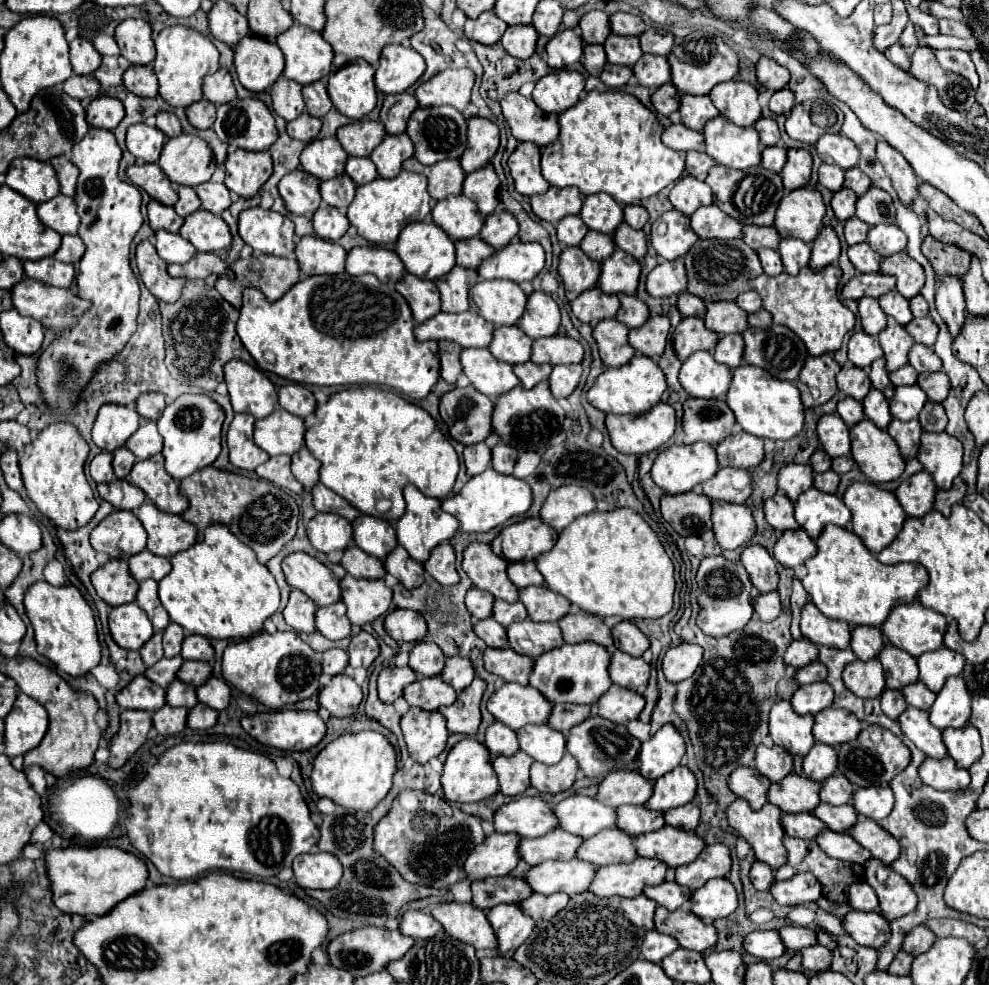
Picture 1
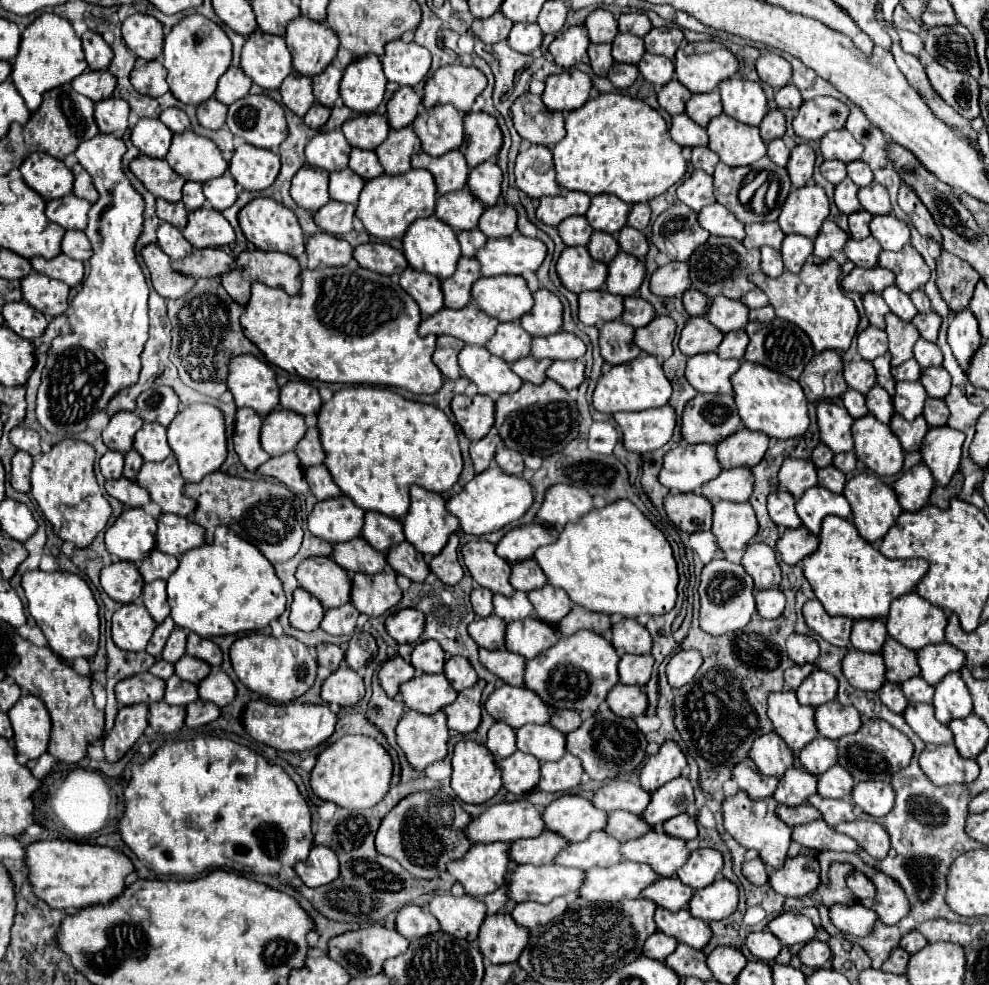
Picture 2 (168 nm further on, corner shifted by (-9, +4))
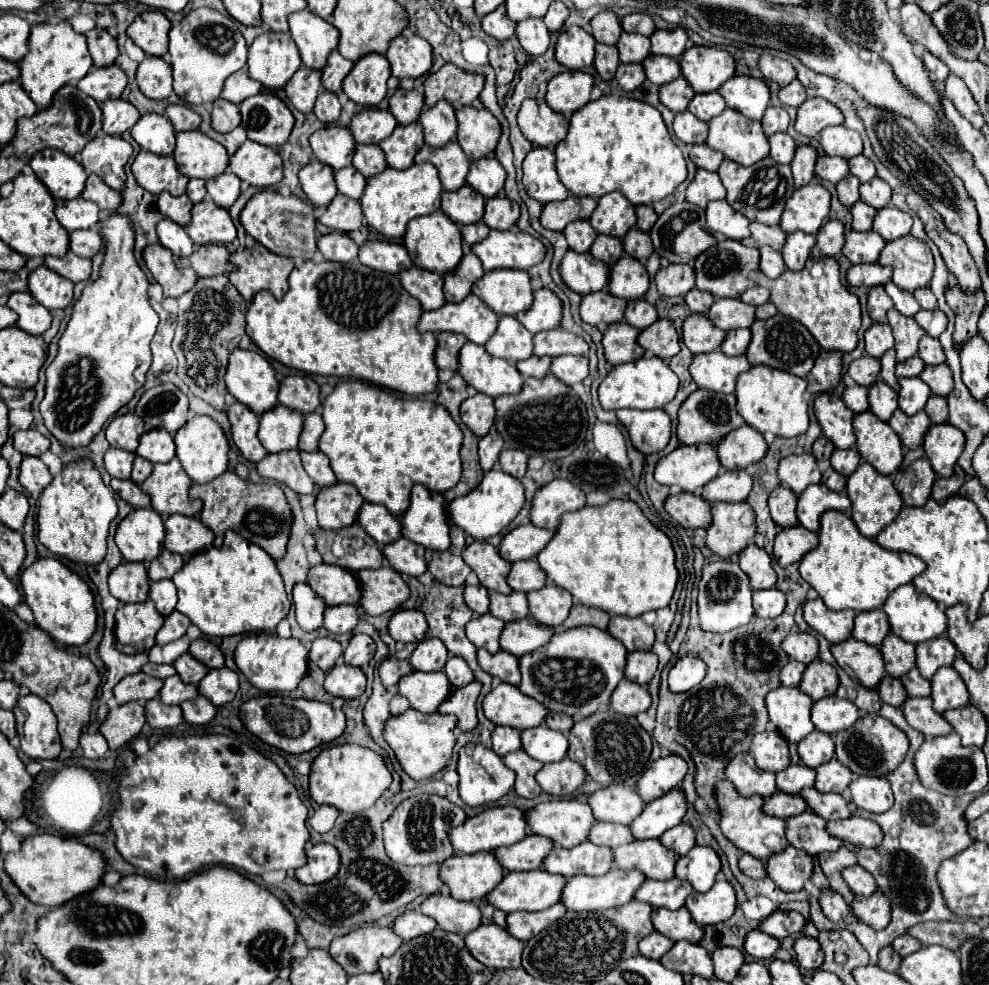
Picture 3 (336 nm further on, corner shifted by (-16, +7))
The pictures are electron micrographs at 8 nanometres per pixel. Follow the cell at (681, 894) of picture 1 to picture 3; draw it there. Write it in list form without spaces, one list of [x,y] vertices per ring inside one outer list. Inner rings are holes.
[[[678,877],[670,881],[656,881],[656,879],[646,879],[642,883],[640,891],[634,895],[634,899],[650,903],[654,909],[666,907],[666,909],[680,909],[684,907],[684,901],[688,895],[692,895],[694,889],[688,881],[682,881]]]

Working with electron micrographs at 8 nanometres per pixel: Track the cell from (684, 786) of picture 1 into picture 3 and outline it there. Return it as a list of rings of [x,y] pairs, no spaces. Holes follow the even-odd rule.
[[[680,787],[670,789],[666,795],[646,803],[642,815],[638,815],[630,829],[636,839],[656,839],[664,831],[676,827],[686,815],[686,795]]]

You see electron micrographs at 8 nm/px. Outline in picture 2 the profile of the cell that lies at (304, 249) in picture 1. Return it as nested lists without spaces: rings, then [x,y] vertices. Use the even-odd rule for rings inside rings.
[[[327,232],[313,234],[305,246],[307,246],[311,270],[321,268],[321,266],[347,266],[353,258],[351,244]]]

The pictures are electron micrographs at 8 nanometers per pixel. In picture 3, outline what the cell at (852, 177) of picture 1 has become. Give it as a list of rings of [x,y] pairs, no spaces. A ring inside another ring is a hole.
[[[856,155],[856,157],[852,157],[848,163],[850,163],[850,173],[856,175],[862,183],[874,179],[876,167],[874,167],[874,163],[872,163],[870,159],[866,159],[864,155]]]

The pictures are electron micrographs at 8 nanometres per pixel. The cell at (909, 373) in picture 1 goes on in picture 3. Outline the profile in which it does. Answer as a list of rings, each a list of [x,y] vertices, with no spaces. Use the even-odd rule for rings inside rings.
[[[916,355],[908,361],[902,361],[896,365],[896,377],[918,377],[924,369],[924,361]]]

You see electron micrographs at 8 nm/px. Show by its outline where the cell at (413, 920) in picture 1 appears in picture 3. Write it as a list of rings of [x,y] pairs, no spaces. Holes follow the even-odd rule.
[[[404,911],[394,921],[394,931],[404,939],[410,941],[418,935],[434,931],[438,925],[434,919],[428,919],[428,915],[422,915],[420,911]]]

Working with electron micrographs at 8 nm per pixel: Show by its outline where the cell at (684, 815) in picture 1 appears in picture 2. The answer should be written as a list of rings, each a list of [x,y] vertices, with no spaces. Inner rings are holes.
[[[679,814],[677,818],[671,818],[669,822],[663,824],[663,832],[673,836],[673,838],[681,838],[681,840],[693,840],[697,838],[697,824],[693,816],[687,814]]]

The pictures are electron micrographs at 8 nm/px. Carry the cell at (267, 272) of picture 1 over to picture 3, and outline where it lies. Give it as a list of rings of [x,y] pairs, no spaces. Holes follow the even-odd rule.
[[[256,243],[252,249],[244,249],[232,255],[234,271],[230,283],[244,299],[252,299],[258,291],[268,289],[276,299],[288,291],[288,277],[294,269],[294,261],[276,255]]]

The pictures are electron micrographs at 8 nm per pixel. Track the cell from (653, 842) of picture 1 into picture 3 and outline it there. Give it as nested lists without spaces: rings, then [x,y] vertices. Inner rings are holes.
[[[642,839],[614,849],[614,865],[620,869],[640,869],[650,879],[674,879],[678,855],[658,839]]]

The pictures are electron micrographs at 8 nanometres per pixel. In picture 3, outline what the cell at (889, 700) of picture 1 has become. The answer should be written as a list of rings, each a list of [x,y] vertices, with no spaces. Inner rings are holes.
[[[884,675],[878,687],[878,693],[880,693],[880,699],[884,699],[884,703],[894,707],[902,707],[902,703],[908,699],[908,693],[904,691],[904,685],[900,683],[900,679],[894,679],[890,675]]]

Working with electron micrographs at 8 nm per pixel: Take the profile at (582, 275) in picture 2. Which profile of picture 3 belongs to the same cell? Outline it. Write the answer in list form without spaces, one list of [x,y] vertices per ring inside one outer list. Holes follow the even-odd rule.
[[[570,249],[562,259],[560,275],[574,293],[588,295],[608,287],[610,267],[590,253],[576,253]]]

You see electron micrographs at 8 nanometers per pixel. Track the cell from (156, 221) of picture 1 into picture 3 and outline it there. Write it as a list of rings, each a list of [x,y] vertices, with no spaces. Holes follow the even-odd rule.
[[[160,193],[158,195],[158,209],[164,217],[176,221],[178,225],[186,227],[190,223],[190,211],[192,211],[192,201],[188,195],[174,197],[170,193]]]

